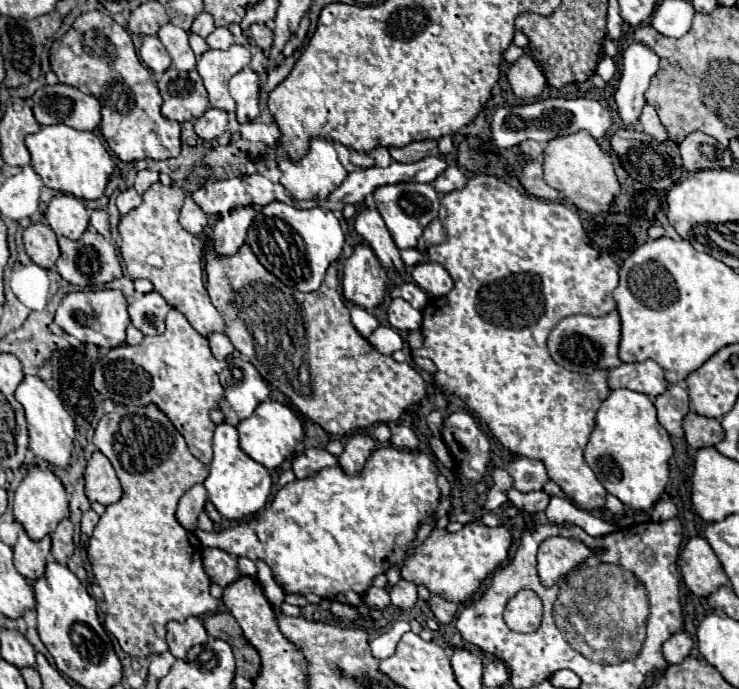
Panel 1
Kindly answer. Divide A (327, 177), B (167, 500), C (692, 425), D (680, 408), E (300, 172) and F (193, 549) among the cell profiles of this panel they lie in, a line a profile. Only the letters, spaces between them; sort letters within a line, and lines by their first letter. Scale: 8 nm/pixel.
A E
B F
C
D

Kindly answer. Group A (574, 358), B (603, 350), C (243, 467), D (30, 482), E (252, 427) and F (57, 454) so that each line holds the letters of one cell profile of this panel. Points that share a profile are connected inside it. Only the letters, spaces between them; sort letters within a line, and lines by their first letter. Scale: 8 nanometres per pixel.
A B
C
D
E
F

